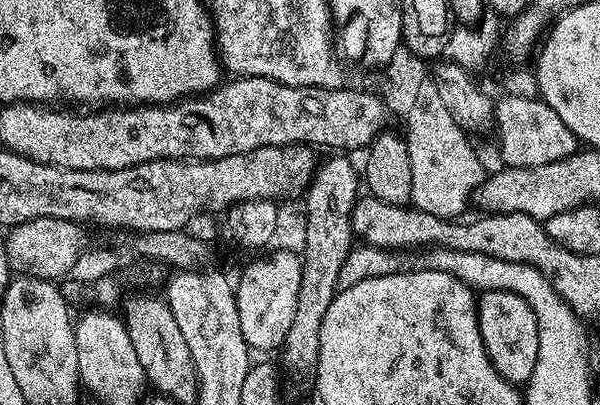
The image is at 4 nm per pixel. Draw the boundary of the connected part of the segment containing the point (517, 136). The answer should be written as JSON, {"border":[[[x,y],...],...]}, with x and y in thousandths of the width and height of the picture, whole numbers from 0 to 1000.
{"border":[[[837,232],[822,267],[820,311],[828,311],[828,363],[835,370],[835,402],[843,412],[890,412],[912,407],[965,370],[965,346],[932,291],[932,279],[918,269],[900,240],[878,240]]]}

